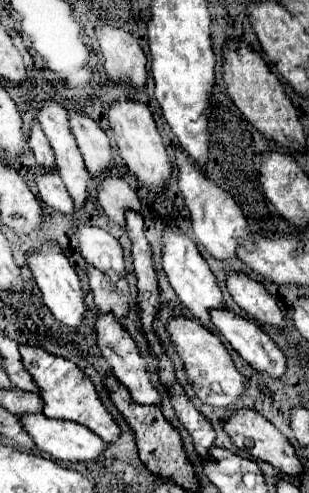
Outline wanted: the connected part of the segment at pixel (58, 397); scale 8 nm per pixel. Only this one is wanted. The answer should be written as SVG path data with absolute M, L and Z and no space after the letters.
M21 344L19 352L21 352L21 362L23 362L25 370L31 374L33 382L39 388L39 396L43 398L43 404L45 404L43 414L47 418L73 420L77 424L87 426L91 432L95 432L105 442L117 440L119 426L113 422L111 414L107 412L103 402L99 400L93 382L73 362L59 358L59 356L53 356L37 346L27 346L27 344Z

